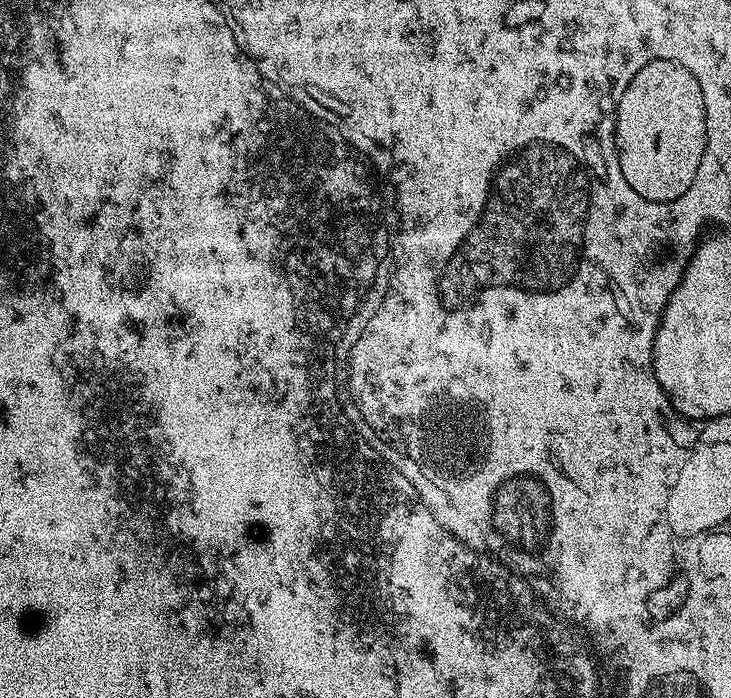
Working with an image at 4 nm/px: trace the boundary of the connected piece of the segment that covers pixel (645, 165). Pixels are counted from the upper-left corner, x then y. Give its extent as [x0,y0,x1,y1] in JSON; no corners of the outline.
[614,60,708,204]

